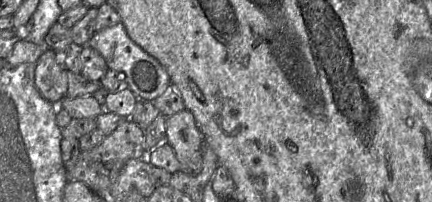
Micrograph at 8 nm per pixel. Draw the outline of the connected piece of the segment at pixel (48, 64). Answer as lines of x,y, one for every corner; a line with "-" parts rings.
47,48
38,59
35,69
35,86
44,99
54,105
61,103
68,90
67,72
62,56

